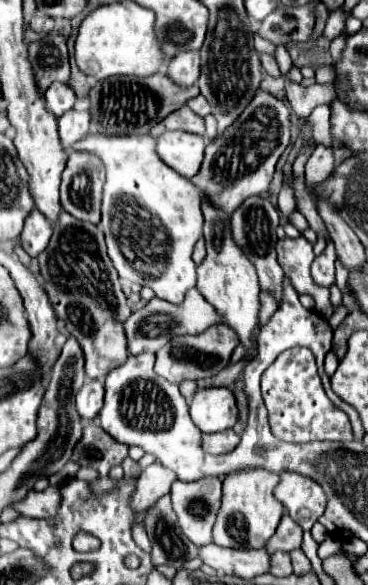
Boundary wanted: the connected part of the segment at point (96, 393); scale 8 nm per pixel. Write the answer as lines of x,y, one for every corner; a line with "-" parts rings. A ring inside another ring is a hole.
89,380
83,384
83,388
77,394
77,412
83,420
95,420
99,410
103,408
103,382
101,380

